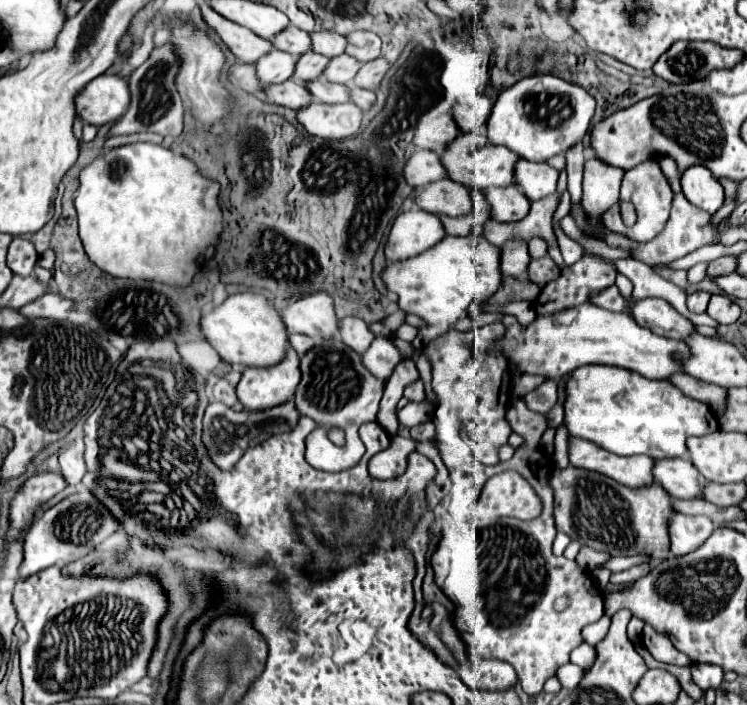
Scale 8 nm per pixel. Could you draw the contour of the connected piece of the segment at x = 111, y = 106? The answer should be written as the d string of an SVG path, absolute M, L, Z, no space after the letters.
M97 76L75 96L75 116L87 124L111 124L129 106L127 80L119 76Z

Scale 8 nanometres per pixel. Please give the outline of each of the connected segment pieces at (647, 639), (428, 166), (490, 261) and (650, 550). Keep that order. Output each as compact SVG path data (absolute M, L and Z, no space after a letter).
M651 626L643 628L643 644L651 652L651 656L659 662L675 664L675 666L691 666L691 658L679 652L665 634L659 634Z
M431 150L413 152L413 156L403 166L403 176L405 176L407 184L413 186L415 190L421 190L421 186L425 186L437 178L447 178L439 156Z
M447 236L443 242L425 250L421 256L413 256L401 262L387 264L381 278L387 290L399 296L397 304L407 314L417 314L429 326L419 330L419 336L413 340L415 348L421 348L429 340L453 328L453 322L469 316L469 306L473 302L483 302L489 294L495 294L501 286L499 270L501 250L487 242L483 236Z
M553 468L549 486L553 488L555 496L555 526L557 530L565 532L571 540L581 542L593 550L605 552L609 556L653 556L655 560L663 560L669 556L669 534L667 534L667 518L673 516L671 498L657 486L657 482L647 484L643 488L627 488L603 474L581 470L581 468Z

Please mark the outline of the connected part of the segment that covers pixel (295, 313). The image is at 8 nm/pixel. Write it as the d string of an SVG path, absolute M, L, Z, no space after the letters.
M325 292L303 296L283 308L287 332L329 340L339 334L339 320L333 310L333 298Z

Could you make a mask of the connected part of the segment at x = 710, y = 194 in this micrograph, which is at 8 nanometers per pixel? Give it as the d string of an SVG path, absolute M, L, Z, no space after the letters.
M689 166L683 172L681 188L685 198L701 210L713 214L723 206L723 186L705 166Z

